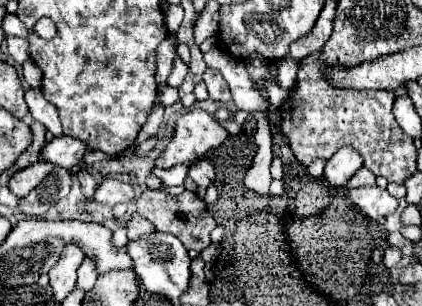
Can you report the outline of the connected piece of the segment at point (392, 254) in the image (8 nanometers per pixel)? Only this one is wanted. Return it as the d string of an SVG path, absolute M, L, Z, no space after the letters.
M388 246L384 252L384 257L383 257L384 266L390 269L394 267L400 260L401 260L400 250L396 247Z

